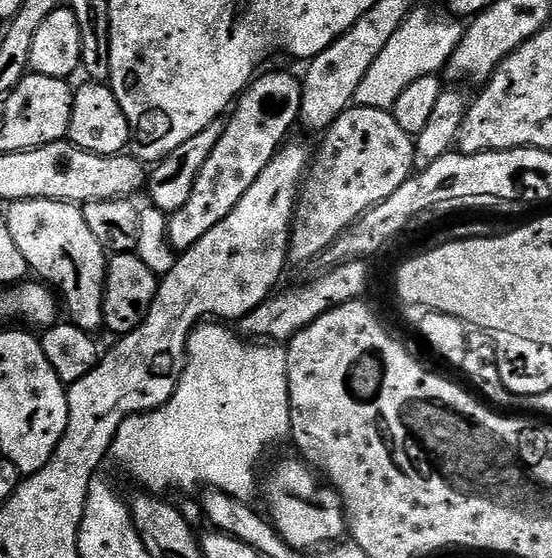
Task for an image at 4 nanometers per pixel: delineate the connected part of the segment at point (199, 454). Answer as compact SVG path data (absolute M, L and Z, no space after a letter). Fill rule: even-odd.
M200 323L189 335L187 344L187 366L179 380L177 391L170 397L160 409L153 409L150 413L138 413L127 417L125 423L117 431L117 435L111 444L110 460L116 461L133 480L137 481L144 490L163 491L159 489L195 489L198 485L220 489L228 493L230 497L236 497L238 501L250 502L255 488L260 488L261 477L255 472L259 469L259 460L263 452L274 441L287 441L291 432L291 396L289 395L289 379L287 378L287 350L275 343L256 343L240 335L234 328L226 329L223 323Z

